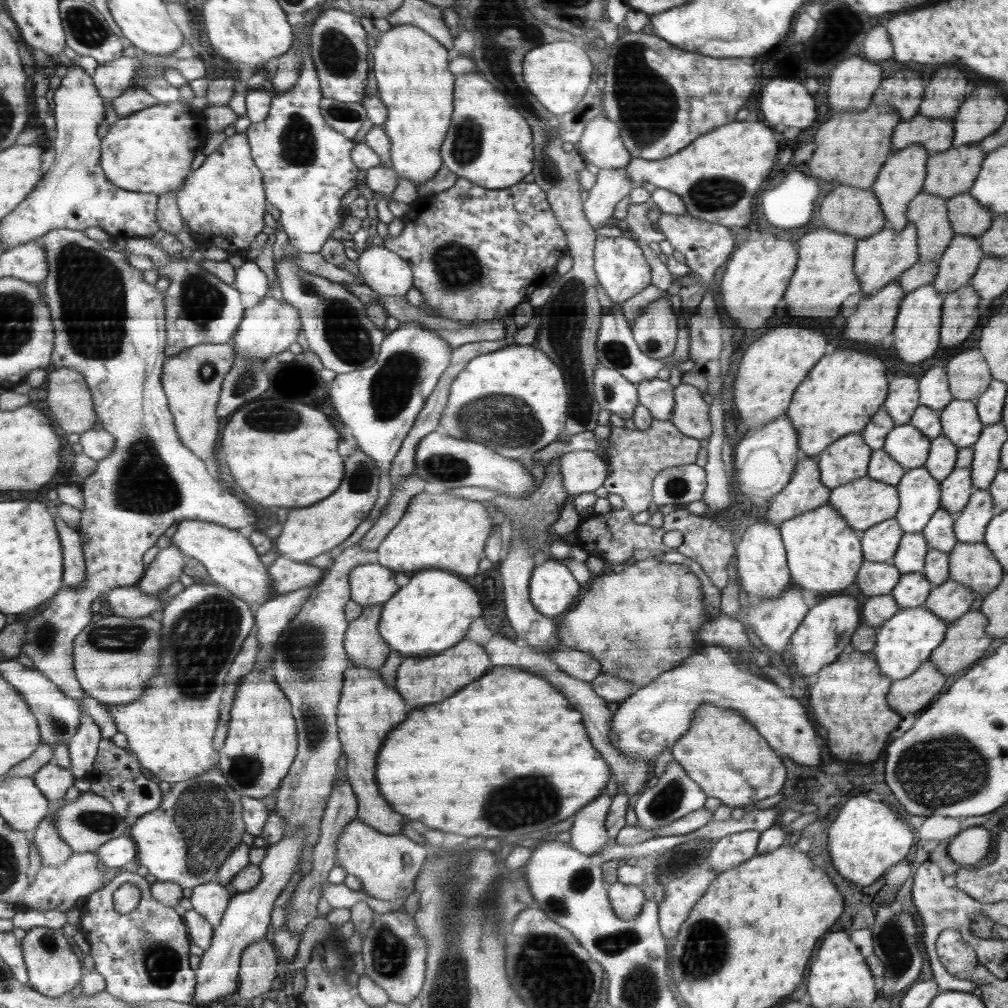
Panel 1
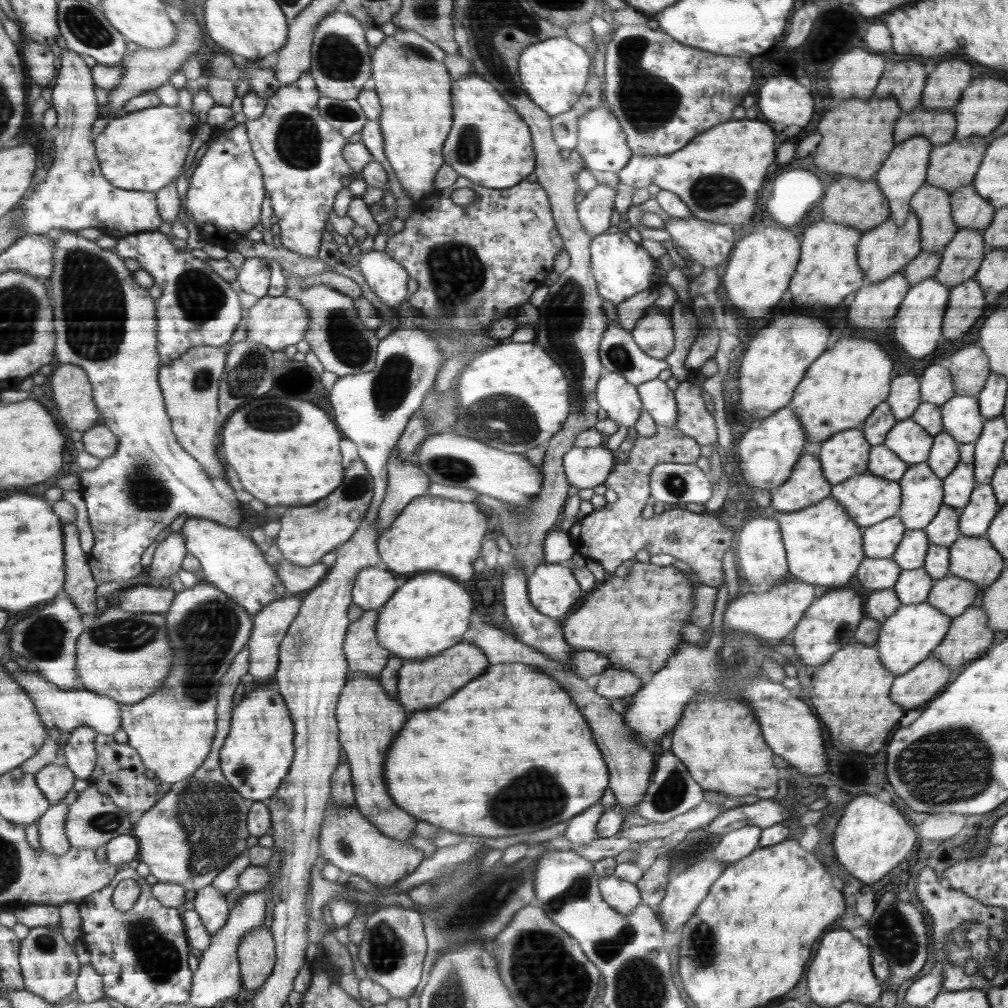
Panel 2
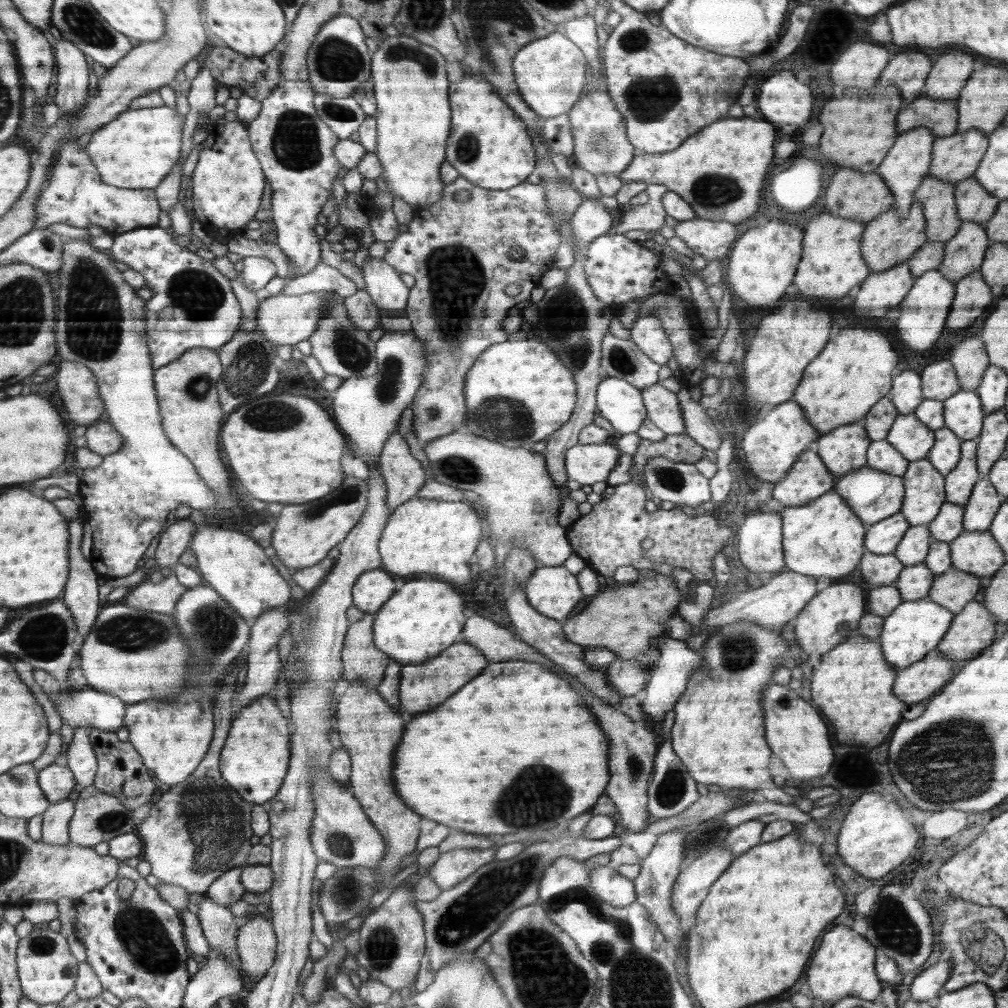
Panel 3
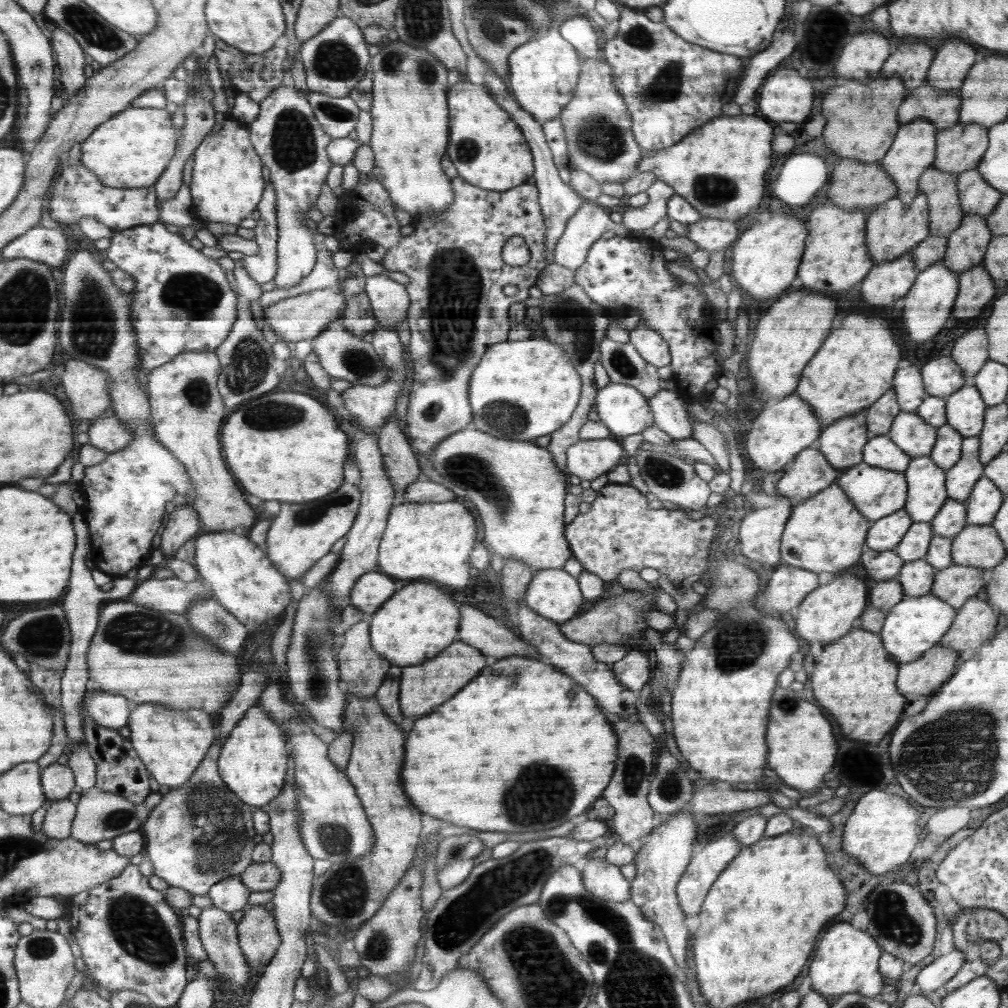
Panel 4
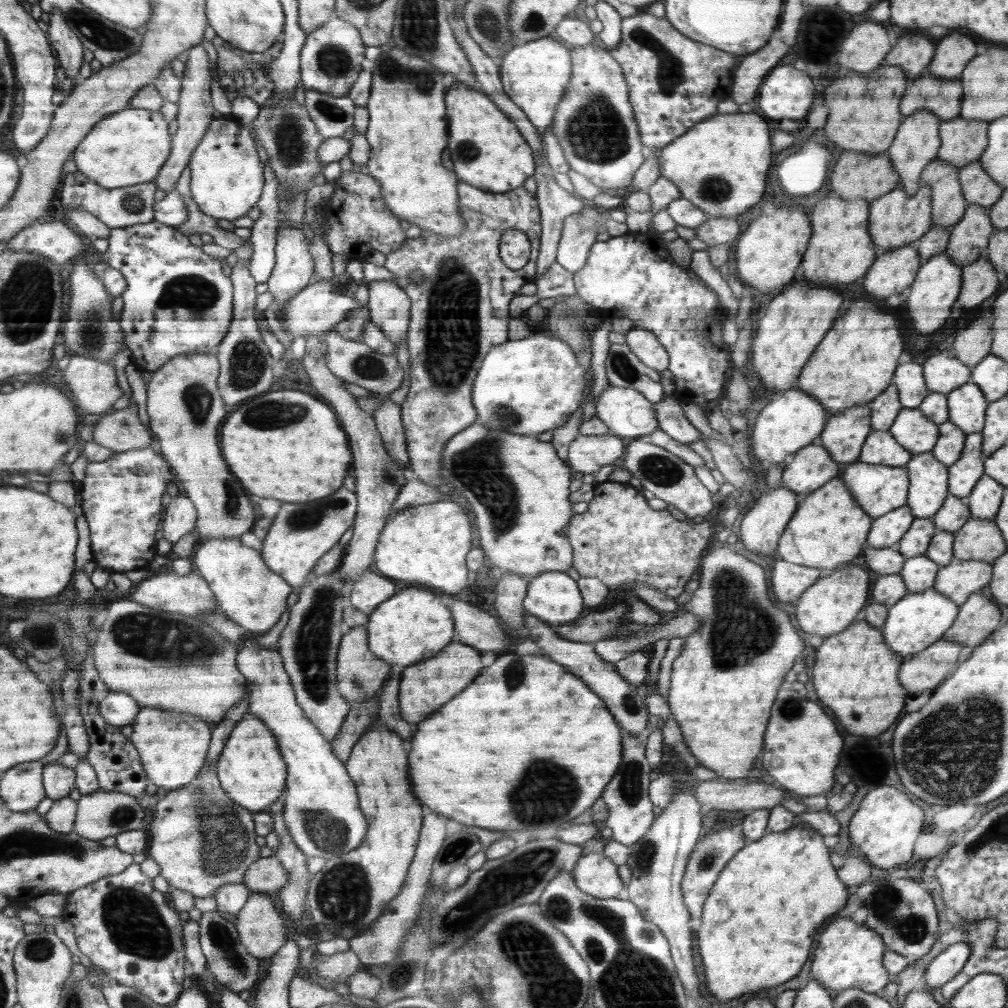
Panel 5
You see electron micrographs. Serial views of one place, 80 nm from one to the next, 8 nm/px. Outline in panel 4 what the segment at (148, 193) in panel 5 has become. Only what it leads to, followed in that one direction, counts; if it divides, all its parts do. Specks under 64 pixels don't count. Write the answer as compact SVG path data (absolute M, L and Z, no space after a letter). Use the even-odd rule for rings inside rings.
M82 162L78 165L65 164L57 182L54 183L53 190L46 209L58 223L79 224L83 218L91 216L116 233L121 229L160 221L160 205L156 202L158 197L154 185L131 189L112 188L110 185L102 184L102 181L98 180L98 175Z

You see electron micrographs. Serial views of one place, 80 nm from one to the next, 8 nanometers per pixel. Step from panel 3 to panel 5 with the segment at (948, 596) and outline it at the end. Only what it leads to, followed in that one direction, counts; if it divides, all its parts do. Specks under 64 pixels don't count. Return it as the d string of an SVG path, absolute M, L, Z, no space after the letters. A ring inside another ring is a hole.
M953 557L950 564L937 572L935 587L944 596L949 596L959 606L970 594L978 592L993 580L993 565L982 560L958 560Z

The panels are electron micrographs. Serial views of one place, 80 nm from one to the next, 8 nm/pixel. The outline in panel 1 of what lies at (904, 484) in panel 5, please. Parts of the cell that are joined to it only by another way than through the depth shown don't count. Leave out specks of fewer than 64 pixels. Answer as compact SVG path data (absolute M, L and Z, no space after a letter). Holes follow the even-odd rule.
M867 475L834 488L833 494L829 496L828 503L845 517L850 528L854 528L854 531L864 533L868 528L894 518L898 507L901 506L900 490L892 484L884 484L879 480L872 480Z

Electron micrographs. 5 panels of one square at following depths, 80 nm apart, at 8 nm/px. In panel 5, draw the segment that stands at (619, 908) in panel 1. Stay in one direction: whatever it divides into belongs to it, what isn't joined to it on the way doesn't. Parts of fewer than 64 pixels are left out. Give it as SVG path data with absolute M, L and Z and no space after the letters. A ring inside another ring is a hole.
M603 853L582 855L571 876L579 889L597 898L618 897L620 891L626 888L618 876L618 865Z

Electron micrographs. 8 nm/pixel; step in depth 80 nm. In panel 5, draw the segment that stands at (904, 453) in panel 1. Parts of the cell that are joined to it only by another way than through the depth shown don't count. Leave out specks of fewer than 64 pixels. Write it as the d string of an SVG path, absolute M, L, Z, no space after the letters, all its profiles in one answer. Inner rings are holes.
M903 408L889 432L913 455L932 451L941 434L940 426L930 421L922 410L906 408Z

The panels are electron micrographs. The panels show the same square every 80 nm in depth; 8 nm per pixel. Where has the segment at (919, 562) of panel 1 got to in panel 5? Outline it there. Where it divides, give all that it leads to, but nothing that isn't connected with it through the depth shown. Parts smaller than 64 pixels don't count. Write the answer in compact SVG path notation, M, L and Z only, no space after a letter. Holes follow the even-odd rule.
M915 517L914 522L910 525L910 529L897 542L899 544L899 551L905 558L924 555L935 534L936 526L934 526L932 517Z

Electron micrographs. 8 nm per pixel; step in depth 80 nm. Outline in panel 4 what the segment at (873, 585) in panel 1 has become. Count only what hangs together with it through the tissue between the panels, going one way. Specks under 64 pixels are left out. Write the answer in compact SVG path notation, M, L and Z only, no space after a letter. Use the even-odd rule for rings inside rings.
M866 549L860 558L866 576L871 580L880 582L897 577L902 565L905 563L896 553L896 549L878 552L872 549Z

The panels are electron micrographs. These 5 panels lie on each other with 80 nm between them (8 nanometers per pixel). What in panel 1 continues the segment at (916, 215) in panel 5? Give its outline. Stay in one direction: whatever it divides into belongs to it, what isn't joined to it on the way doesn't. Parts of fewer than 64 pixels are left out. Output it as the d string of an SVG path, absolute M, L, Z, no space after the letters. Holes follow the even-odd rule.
M911 222L900 232L889 226L882 231L857 242L856 275L861 281L862 296L876 294L880 288L900 278L920 259L920 245L917 243L917 225Z

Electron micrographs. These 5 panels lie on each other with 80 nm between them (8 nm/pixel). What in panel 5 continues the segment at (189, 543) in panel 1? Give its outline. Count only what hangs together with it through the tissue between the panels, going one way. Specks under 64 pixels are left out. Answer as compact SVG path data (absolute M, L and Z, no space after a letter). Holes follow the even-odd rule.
M234 538L205 539L198 544L192 556L194 569L209 584L220 610L232 621L238 621L253 635L263 635L280 620L286 612L286 598L292 585L278 573L271 571L261 551L244 546Z

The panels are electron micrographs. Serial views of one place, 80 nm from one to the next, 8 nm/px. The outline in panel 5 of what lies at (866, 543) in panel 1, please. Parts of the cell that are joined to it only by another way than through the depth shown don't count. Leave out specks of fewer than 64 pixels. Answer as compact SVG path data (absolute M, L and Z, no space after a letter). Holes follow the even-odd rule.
M907 504L874 519L873 529L870 531L867 541L868 546L874 548L893 546L910 529L914 519L915 516Z

